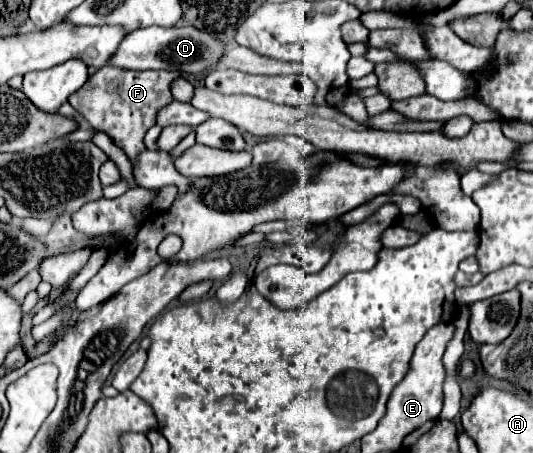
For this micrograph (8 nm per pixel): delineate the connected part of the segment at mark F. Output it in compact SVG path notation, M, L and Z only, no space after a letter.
M103 66L95 70L89 80L79 88L79 92L71 94L69 104L95 128L113 138L113 142L125 150L125 154L133 160L139 152L145 150L143 136L155 124L157 112L167 106L171 96L171 82L179 76L179 72L167 70L125 70L115 66Z

